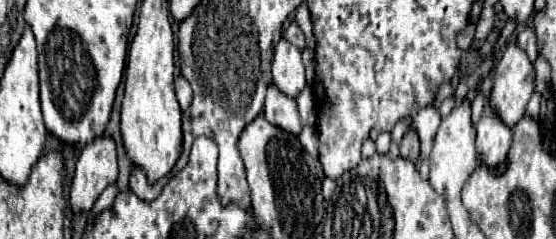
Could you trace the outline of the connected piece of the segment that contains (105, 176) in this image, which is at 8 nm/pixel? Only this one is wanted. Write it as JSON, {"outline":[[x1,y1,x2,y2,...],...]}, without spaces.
{"outline":[[109,136,95,138,81,150,69,186,69,204,75,214,89,212,101,192,117,180,117,152]]}

